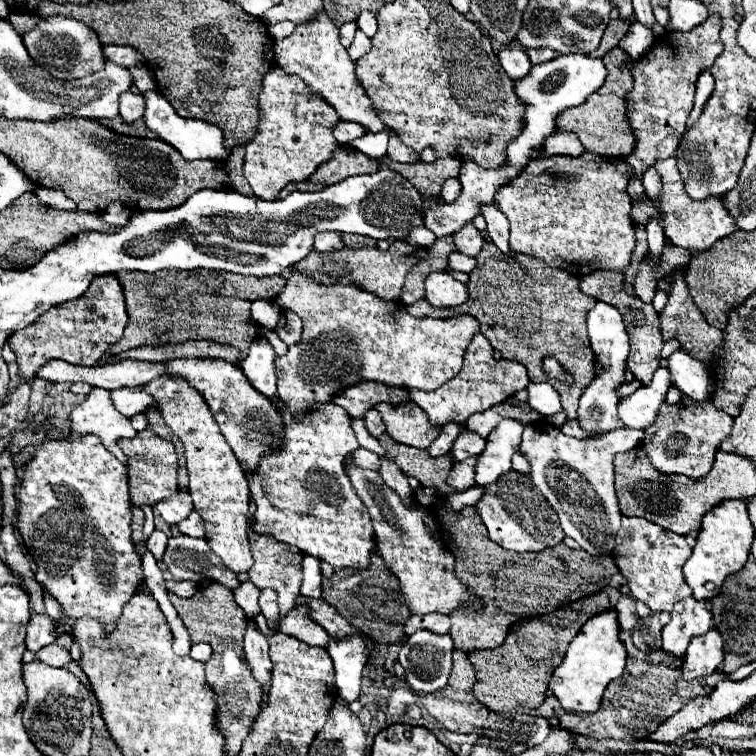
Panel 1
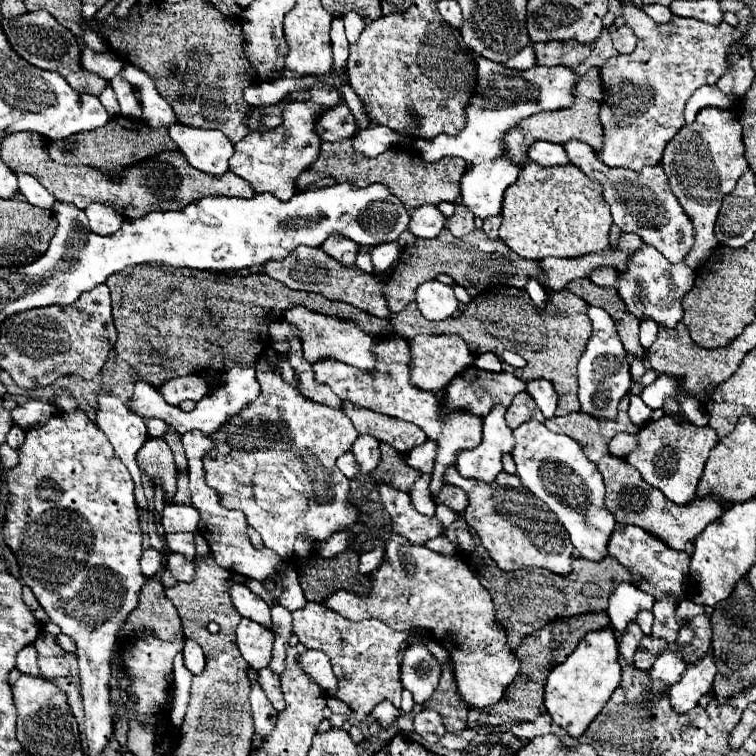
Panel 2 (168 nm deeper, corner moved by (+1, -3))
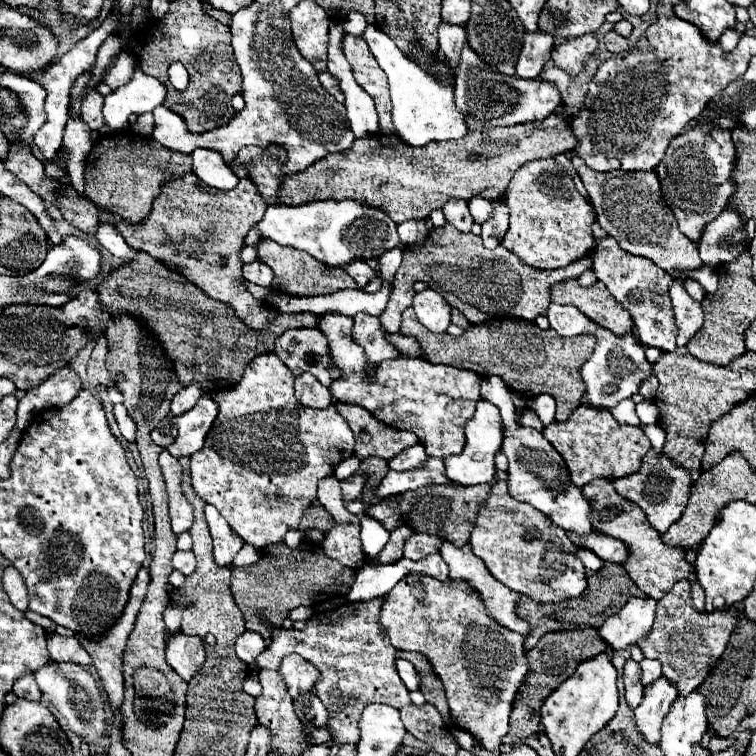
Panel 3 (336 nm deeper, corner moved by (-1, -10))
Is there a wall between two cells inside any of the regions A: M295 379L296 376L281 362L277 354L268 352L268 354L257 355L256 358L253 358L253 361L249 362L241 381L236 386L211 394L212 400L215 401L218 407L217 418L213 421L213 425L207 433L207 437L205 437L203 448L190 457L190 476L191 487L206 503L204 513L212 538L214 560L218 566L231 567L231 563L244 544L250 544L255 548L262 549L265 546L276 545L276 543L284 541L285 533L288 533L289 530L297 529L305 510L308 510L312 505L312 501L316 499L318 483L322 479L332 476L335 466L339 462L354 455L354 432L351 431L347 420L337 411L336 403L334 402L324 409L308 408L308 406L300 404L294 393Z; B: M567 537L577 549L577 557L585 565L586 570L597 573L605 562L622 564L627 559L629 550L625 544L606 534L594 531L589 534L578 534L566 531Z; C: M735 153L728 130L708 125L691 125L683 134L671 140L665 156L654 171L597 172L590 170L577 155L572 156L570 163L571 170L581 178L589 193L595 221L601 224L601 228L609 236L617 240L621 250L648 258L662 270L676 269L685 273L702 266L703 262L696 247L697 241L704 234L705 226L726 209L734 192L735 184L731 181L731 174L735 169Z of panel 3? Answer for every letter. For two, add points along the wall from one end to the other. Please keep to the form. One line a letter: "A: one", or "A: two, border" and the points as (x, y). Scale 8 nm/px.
A: two, border (206, 504), (211, 504), (218, 511), (229, 528), (244, 543)
B: two, border (577, 549), (589, 549), (604, 562)
C: two, border (653, 171), (656, 173), (661, 195), (666, 205), (672, 211), (678, 229), (695, 245)

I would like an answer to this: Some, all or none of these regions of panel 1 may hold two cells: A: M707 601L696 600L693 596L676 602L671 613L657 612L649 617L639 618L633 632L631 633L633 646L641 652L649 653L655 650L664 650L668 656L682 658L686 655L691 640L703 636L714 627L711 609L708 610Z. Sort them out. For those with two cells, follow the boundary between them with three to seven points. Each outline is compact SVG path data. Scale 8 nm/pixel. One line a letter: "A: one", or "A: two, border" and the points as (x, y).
A: two, border (671, 613), (670, 619), (660, 632), (661, 647)

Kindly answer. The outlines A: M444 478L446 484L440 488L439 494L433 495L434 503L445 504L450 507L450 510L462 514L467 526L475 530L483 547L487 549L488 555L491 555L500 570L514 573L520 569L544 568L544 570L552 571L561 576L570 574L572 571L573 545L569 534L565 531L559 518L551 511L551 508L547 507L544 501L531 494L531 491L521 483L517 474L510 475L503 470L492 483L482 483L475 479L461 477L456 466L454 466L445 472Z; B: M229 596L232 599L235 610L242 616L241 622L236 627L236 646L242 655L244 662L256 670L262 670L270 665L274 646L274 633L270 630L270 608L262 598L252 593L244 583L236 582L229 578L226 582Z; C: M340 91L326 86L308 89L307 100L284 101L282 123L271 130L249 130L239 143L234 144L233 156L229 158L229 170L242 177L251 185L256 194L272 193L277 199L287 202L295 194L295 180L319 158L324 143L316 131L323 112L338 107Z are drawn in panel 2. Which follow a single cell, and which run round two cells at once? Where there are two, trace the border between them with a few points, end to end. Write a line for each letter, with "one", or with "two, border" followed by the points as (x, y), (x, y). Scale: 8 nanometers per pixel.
A: two, border (446, 484), (451, 483), (462, 488), (467, 495), (467, 503), (464, 511), (461, 513)
B: two, border (242, 618), (251, 618), (269, 628)
C: one

